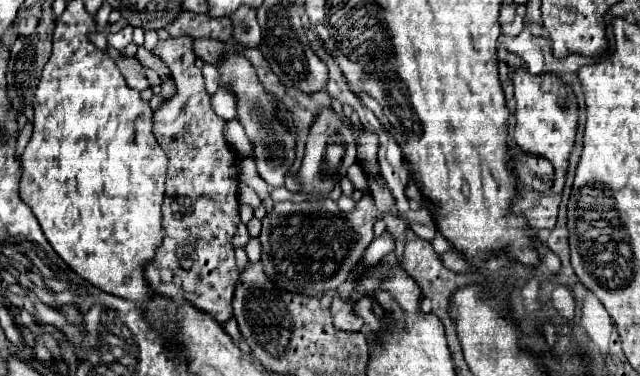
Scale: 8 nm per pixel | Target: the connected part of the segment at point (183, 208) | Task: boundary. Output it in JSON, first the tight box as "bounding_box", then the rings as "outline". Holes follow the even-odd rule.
{"bounding_box":[144,37,238,323],"outline":[[[176,37],[160,41],[152,51],[170,69],[176,83],[174,97],[166,99],[152,115],[152,131],[160,147],[168,155],[166,169],[166,203],[170,211],[164,221],[164,243],[158,247],[144,277],[154,287],[154,293],[170,299],[186,299],[200,311],[206,311],[218,323],[226,323],[232,317],[232,295],[238,281],[238,267],[234,261],[232,237],[236,233],[238,215],[238,161],[236,153],[224,139],[224,125],[212,107],[210,95],[204,91],[202,71],[194,65],[192,37]],[[190,107],[190,111],[188,111]],[[190,129],[196,129],[190,133]],[[186,241],[194,241],[196,259],[192,269],[180,269],[176,259],[176,247]]]}

